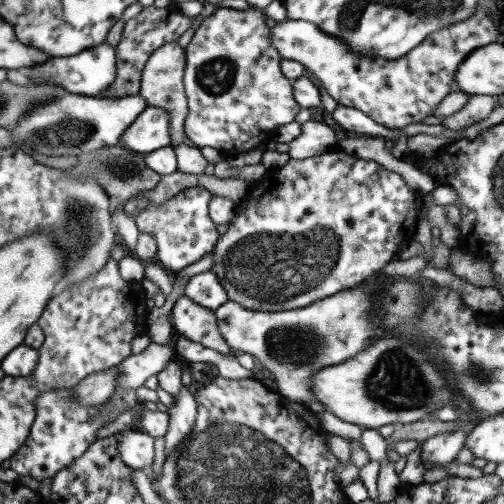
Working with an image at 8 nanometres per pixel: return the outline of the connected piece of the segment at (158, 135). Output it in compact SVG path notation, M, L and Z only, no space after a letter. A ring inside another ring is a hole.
M146 106L139 117L128 126L120 144L131 152L149 153L171 143L169 114L165 108Z

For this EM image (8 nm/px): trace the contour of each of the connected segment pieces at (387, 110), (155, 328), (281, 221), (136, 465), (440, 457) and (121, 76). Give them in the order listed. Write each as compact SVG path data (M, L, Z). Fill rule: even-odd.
M480 8L466 20L454 22L448 26L435 30L425 38L419 46L416 46L408 55L396 60L388 60L375 55L360 55L352 51L344 40L340 40L331 34L326 34L312 22L286 19L277 23L271 28L272 45L280 52L282 59L290 59L303 64L316 76L324 89L340 104L367 114L374 122L387 127L402 128L414 122L421 122L427 116L433 115L436 106L443 101L443 98L451 92L459 90L455 81L455 72L460 62L468 54L480 49L482 46L496 43L498 40L498 24L494 15L488 10Z
M182 279L178 283L174 283L173 291L168 298L165 298L165 304L161 308L154 307L150 310L146 332L153 343L165 345L174 338L173 326L168 319L168 314L176 304L176 300L184 295L184 288L188 282L186 279Z
M338 143L331 145L324 151L324 154L300 160L291 158L285 165L271 170L263 179L250 186L246 197L237 204L236 215L227 224L227 232L219 237L214 250L212 250L212 256L215 260L211 270L218 276L218 281L224 287L228 299L248 310L282 311L306 308L306 306L314 304L315 300L331 297L336 293L356 287L356 285L365 282L368 277L382 272L384 266L395 260L396 254L400 251L400 245L415 240L422 214L422 199L423 194L408 186L400 174L384 168L380 162L364 160L364 158L345 153L340 149Z
M138 428L124 429L117 436L122 460L133 469L144 471L154 462L154 437Z
M452 430L437 434L422 443L420 460L423 462L434 462L435 464L447 465L454 461L458 452L464 447L467 430Z
M150 5L144 7L135 17L126 21L120 42L115 47L116 78L112 85L101 92L101 96L122 98L139 94L141 74L150 55L156 49L168 43L176 42L191 27L194 18L181 13L175 5L166 8L156 8L154 5Z

